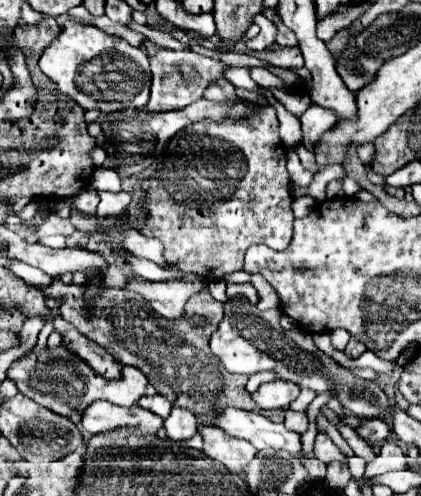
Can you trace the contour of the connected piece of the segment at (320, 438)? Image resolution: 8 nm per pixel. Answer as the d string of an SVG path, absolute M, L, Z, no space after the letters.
M318 429L318 435L316 435L316 445L318 445L318 459L322 463L332 463L332 461L344 461L346 459L346 455L340 451L340 447L320 429Z

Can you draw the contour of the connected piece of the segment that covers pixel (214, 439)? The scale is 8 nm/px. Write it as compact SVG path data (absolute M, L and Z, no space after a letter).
M200 425L200 433L204 437L202 453L212 457L212 459L218 459L220 463L224 463L228 467L228 471L244 473L244 467L258 453L248 441L230 437L230 435L226 435L224 431L220 431L216 427Z

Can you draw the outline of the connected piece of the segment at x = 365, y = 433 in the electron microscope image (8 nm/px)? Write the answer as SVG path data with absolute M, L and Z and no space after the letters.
M370 419L370 421L364 421L362 427L358 427L358 435L362 439L366 439L370 445L374 443L384 443L388 437L390 437L390 425L384 423L382 419Z

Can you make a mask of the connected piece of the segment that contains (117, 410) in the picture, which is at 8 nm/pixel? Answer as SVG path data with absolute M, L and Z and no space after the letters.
M94 401L82 413L80 425L90 435L108 433L118 427L140 427L142 433L158 433L158 429L162 429L162 419L138 405L120 407L106 401Z

